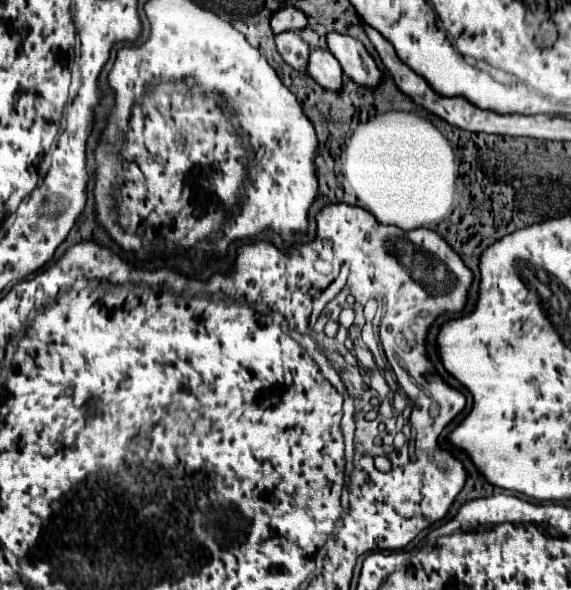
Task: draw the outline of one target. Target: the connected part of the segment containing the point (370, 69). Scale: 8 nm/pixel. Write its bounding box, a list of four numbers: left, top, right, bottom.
[326,30,380,84]

